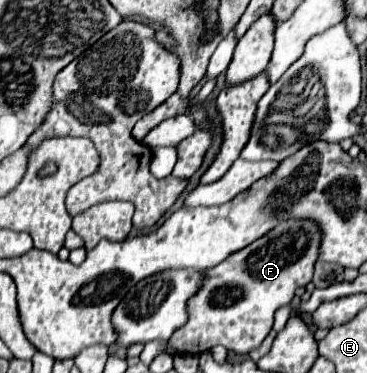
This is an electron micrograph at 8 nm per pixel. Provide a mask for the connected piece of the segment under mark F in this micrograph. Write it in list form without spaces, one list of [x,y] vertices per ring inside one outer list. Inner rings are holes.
[[[286,220],[274,232],[232,252],[218,266],[204,270],[200,290],[186,304],[188,320],[174,330],[168,348],[176,354],[202,354],[218,344],[236,354],[248,354],[258,348],[272,330],[274,312],[280,306],[288,306],[296,288],[312,280],[318,244],[320,232],[310,220]]]

